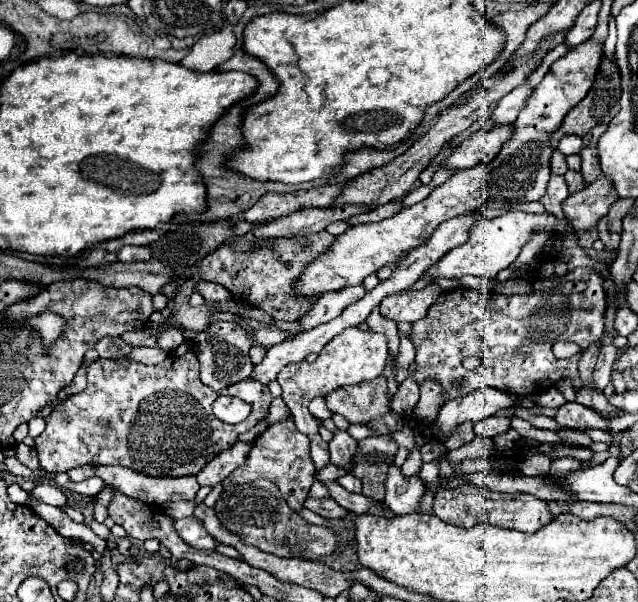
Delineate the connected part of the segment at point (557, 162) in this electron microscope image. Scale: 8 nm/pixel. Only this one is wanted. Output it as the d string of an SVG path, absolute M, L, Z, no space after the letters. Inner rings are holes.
M553 151L553 159L549 161L549 169L551 169L553 175L565 175L567 173L565 155L561 151Z

